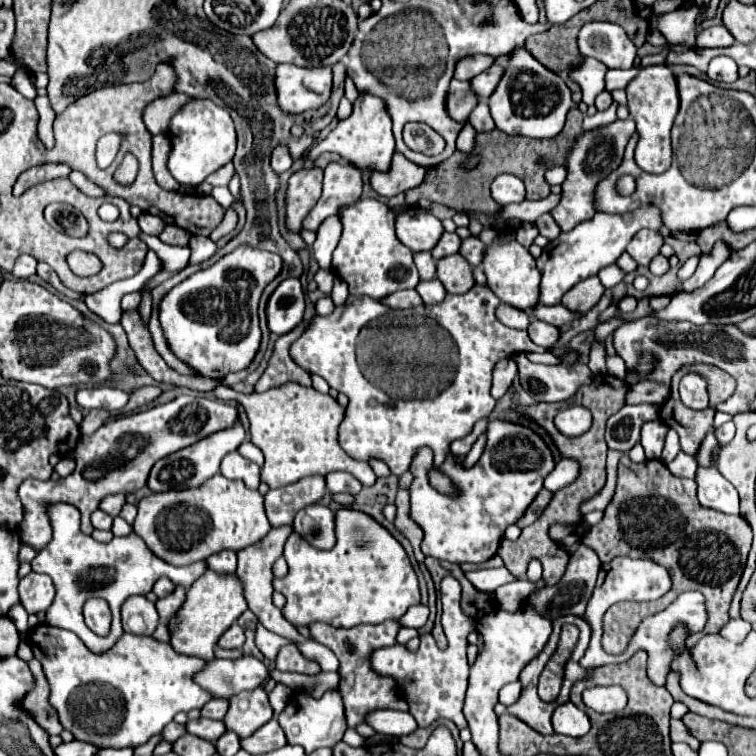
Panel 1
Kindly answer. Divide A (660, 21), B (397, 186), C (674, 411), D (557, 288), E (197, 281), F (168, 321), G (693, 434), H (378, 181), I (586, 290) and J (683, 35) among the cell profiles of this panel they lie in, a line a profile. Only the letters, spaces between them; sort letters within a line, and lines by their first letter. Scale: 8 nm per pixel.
A J
B H
C G
D
E F
I

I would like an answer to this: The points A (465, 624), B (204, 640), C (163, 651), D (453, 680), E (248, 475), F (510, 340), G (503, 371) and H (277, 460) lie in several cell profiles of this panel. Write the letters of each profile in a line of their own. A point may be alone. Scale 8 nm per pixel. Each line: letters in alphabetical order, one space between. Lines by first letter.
A D
B
C
E
F
G
H

